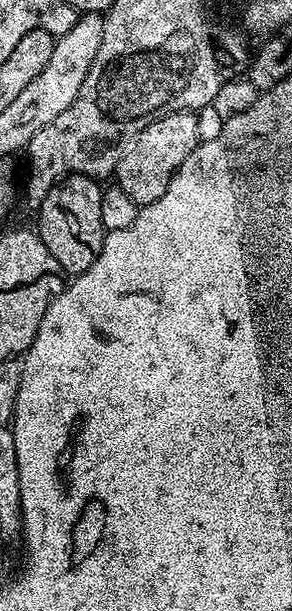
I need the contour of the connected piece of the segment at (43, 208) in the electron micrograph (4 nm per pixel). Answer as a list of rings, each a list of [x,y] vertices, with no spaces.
[[[69,175],[49,189],[43,204],[37,208],[41,242],[57,257],[57,265],[68,276],[85,273],[97,261],[103,248],[104,229],[101,225],[101,193],[103,187],[87,175]]]

